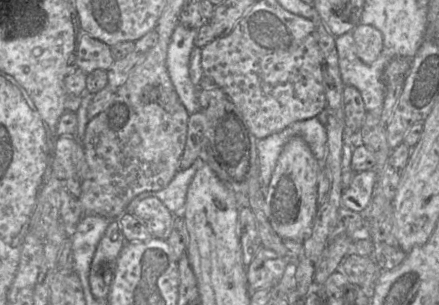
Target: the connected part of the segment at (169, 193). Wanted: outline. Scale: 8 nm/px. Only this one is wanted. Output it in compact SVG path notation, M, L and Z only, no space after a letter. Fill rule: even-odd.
M199 158L187 169L179 170L170 183L160 191L144 191L134 197L126 208L127 213L132 213L137 204L147 198L158 198L171 213L185 209L188 187L197 170L204 164Z

